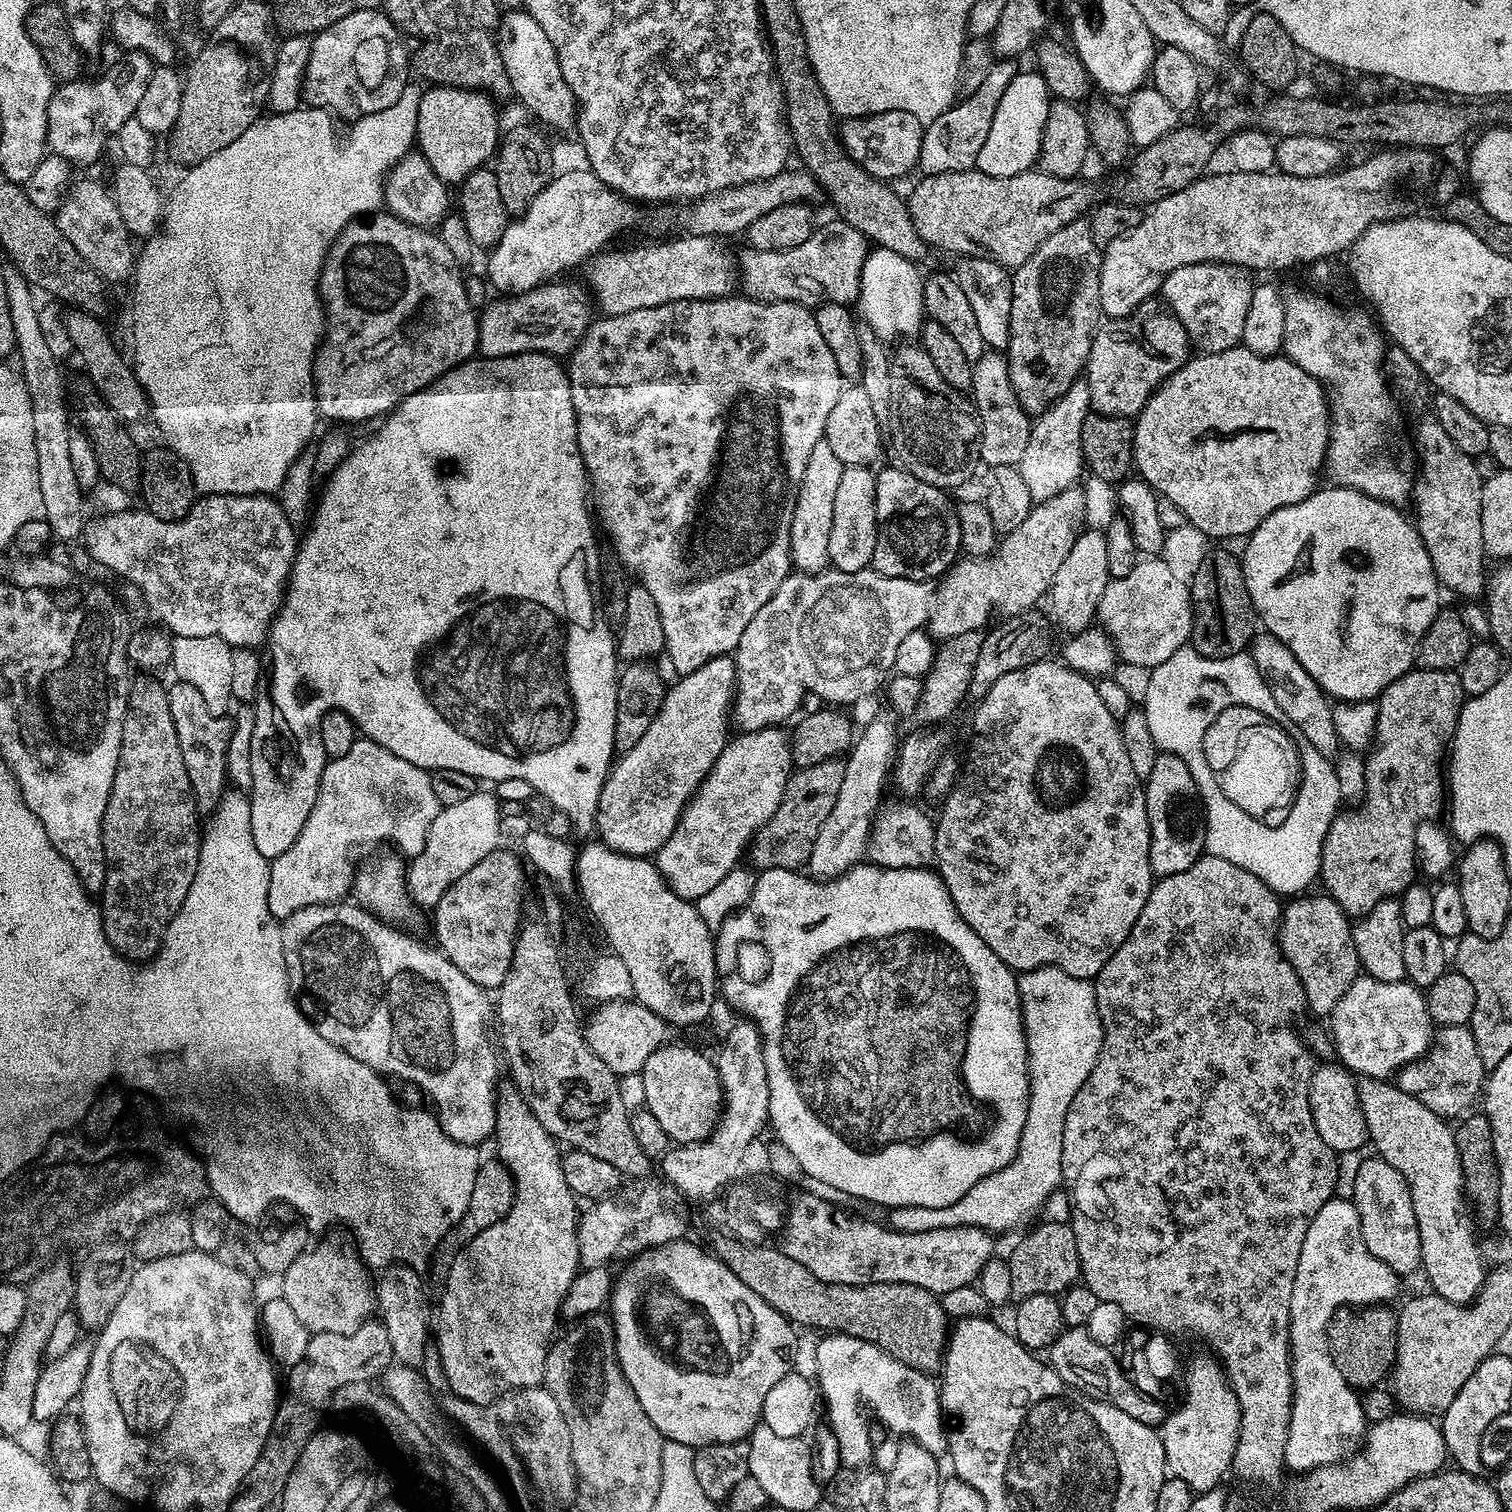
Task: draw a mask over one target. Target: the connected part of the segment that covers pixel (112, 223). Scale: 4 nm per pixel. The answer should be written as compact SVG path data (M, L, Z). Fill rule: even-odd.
M96 180L73 183L70 191L60 201L54 219L58 230L69 240L71 246L90 262L92 269L103 276L109 285L133 279L138 252L135 247L132 249L134 237L128 232L109 189L107 192Z

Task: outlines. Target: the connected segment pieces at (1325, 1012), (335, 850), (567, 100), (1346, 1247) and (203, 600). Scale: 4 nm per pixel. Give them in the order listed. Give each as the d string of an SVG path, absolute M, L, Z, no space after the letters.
M1300 894L1283 905L1278 939L1285 958L1294 966L1308 995L1307 1007L1316 1016L1331 1017L1334 1006L1350 990L1362 969L1354 950L1353 921L1327 894Z
M357 738L342 758L329 759L323 765L318 798L314 802L314 810L310 810L310 818L306 818L306 826L302 826L302 834L298 834L294 846L290 846L286 854L278 854L278 858L271 861L270 912L283 922L287 916L306 906L343 901L351 893L352 881L358 871L356 855L383 840L393 840L405 857L422 854L430 826L441 807L438 794L434 794L432 777L425 769L406 762L406 758L398 758L398 754L386 750L386 746L378 742Z
M508 10L501 15L494 39L502 58L502 66L506 66L506 78L510 78L512 96L520 99L541 120L541 125L549 124L560 132L573 131L578 115L576 99L566 78L562 78L558 54L554 46L550 46L550 38L546 38L542 26L534 22L529 12Z
M1333 1198L1314 1214L1314 1222L1310 1222L1310 1230L1306 1230L1306 1242L1302 1242L1302 1254L1298 1258L1298 1274L1294 1278L1294 1294L1290 1300L1290 1338L1292 1339L1292 1417L1288 1427L1288 1441L1284 1463L1289 1469L1302 1468L1309 1470L1326 1464L1338 1464L1351 1457L1358 1445L1365 1439L1366 1419L1357 1389L1338 1374L1338 1366L1334 1366L1334 1358L1330 1354L1326 1340L1326 1329L1332 1316L1316 1316L1310 1308L1326 1310L1332 1304L1348 1298L1356 1306L1356 1290L1358 1290L1358 1306L1384 1306L1400 1292L1401 1277L1386 1262L1374 1258L1362 1238L1362 1222L1355 1203L1351 1199Z
M214 494L213 496L201 495L195 501L192 508L185 516L176 521L162 521L147 510L140 512L112 512L109 516L96 516L84 525L82 544L97 565L109 568L116 576L128 580L129 585L140 591L143 601L152 607L152 612L161 620L163 627L173 637L182 638L210 638L217 636L232 645L233 649L250 648L259 649L267 641L268 632L272 629L272 620L279 612L281 604L284 603L284 593L288 582L288 575L292 572L292 563L296 557L298 547L298 532L293 521L286 518L279 499L271 495L266 496L243 496L242 494Z

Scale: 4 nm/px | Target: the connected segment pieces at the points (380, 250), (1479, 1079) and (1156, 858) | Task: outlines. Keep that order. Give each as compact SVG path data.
M372 214L367 218L357 218L338 234L336 241L330 246L328 257L320 271L320 302L324 305L324 339L316 350L312 363L312 381L316 387L316 410L328 422L344 422L340 420L372 420L383 418L397 408L410 394L428 388L439 376L444 376L451 368L464 364L477 355L478 312L472 309L472 300L468 297L468 288L460 277L460 268L456 265L456 256L452 248L435 231L411 225L391 214Z
M1462 1024L1441 1027L1431 1049L1395 1073L1394 1083L1406 1094L1417 1096L1434 1114L1463 1117L1475 1100L1477 1103L1486 1084L1486 1065L1471 1027Z
M1160 752L1154 770L1143 781L1146 818L1150 822L1150 866L1157 877L1182 874L1205 855L1204 830L1200 791L1196 777L1190 774L1188 762L1173 752Z

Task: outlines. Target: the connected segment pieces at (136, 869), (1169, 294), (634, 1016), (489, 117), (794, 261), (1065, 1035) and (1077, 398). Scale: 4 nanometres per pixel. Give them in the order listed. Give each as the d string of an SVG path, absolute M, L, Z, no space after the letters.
M136 680L127 689L128 709L124 712L124 725L120 739L118 766L114 770L114 786L110 790L110 798L106 802L106 814L102 824L102 842L104 843L104 861L106 862L106 882L104 891L99 893L98 907L104 920L104 933L117 952L127 956L133 962L143 962L152 959L164 941L164 932L174 918L174 914L182 906L186 894L190 890L190 882L194 882L194 874L198 870L200 857L200 841L202 839L202 820L198 815L196 796L190 786L190 774L186 774L186 762L182 762L182 746L178 746L178 734L174 730L174 718L170 718L170 702L167 687L156 680Z
M1191 264L1174 270L1164 279L1162 300L1184 323L1197 349L1205 353L1237 347L1250 309L1254 276L1236 264Z
M636 998L610 1000L597 1008L600 1009L589 1018L588 1024L586 1020L588 1044L593 1048L594 1054L598 1054L598 1058L602 1058L618 1077L635 1072L643 1073L646 1058L650 1058L654 1050L664 1047L669 1039L669 1025Z
M433 85L429 89L421 93L419 100L416 146L439 178L447 185L456 186L474 169L483 167L499 147L495 101L487 93L468 88Z
M832 218L829 224L817 227L802 242L793 248L778 250L777 252L758 252L748 250L744 256L744 268L742 264L742 289L745 297L753 300L771 302L774 300L789 300L795 304L802 304L813 310L821 304L847 304L855 305L860 299L860 279L862 278L862 266L866 262L870 251L870 241L863 236L854 226L839 218Z
M1045 966L1032 972L1021 972L1020 1009L1024 1019L1024 1037L1028 1043L1028 1113L1022 1138L1018 1142L1015 1158L1002 1170L982 1178L958 1202L950 1206L902 1206L887 1213L887 1223L898 1232L929 1232L946 1227L978 1227L993 1234L1008 1232L1028 1220L1048 1200L1048 1195L1061 1187L1062 1174L1062 1130L1066 1126L1066 1110L1074 1102L1074 1094L1082 1090L1082 1082L1094 1070L1094 1062L1102 1050L1104 1027L1096 1005L1096 986L1092 980L1074 978L1060 968Z
M1079 378L1066 390L1065 394L1053 402L1051 407L1035 417L1030 434L1030 442L1026 442L1026 454L1022 454L1018 465L1022 474L1022 482L1030 489L1033 502L1043 502L1062 494L1062 490L1073 487L1085 471L1084 455L1080 449L1082 426L1084 420L1092 412L1088 381Z

